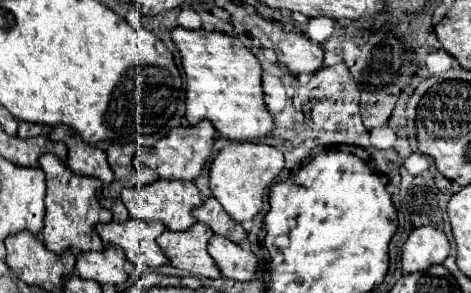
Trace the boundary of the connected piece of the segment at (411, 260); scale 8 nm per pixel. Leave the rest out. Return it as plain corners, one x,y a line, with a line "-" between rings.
425,225
409,233
401,249
401,267
403,273
425,271
431,265
443,263
451,251
451,245
443,231

